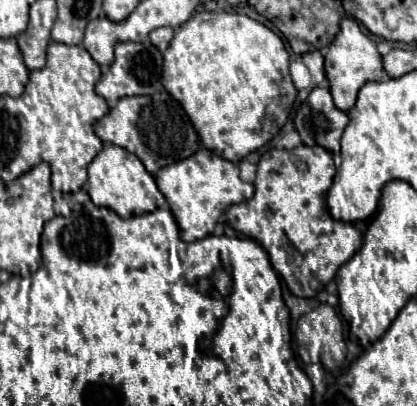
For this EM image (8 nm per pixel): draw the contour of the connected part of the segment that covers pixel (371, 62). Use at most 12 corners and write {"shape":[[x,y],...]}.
{"shape":[[354,18],[328,46],[326,78],[348,112],[362,84],[384,78],[376,44]]}

